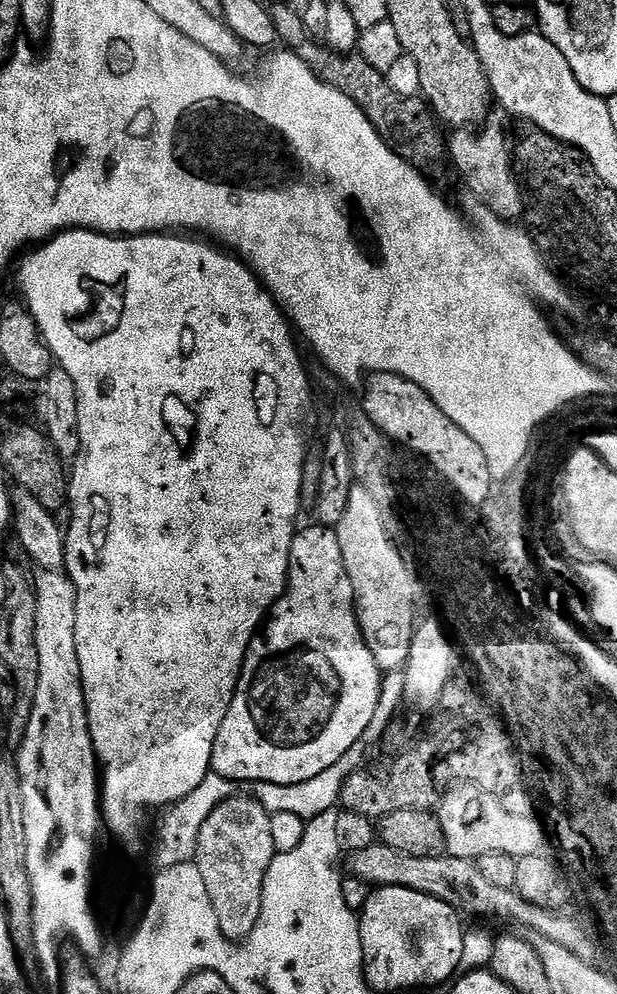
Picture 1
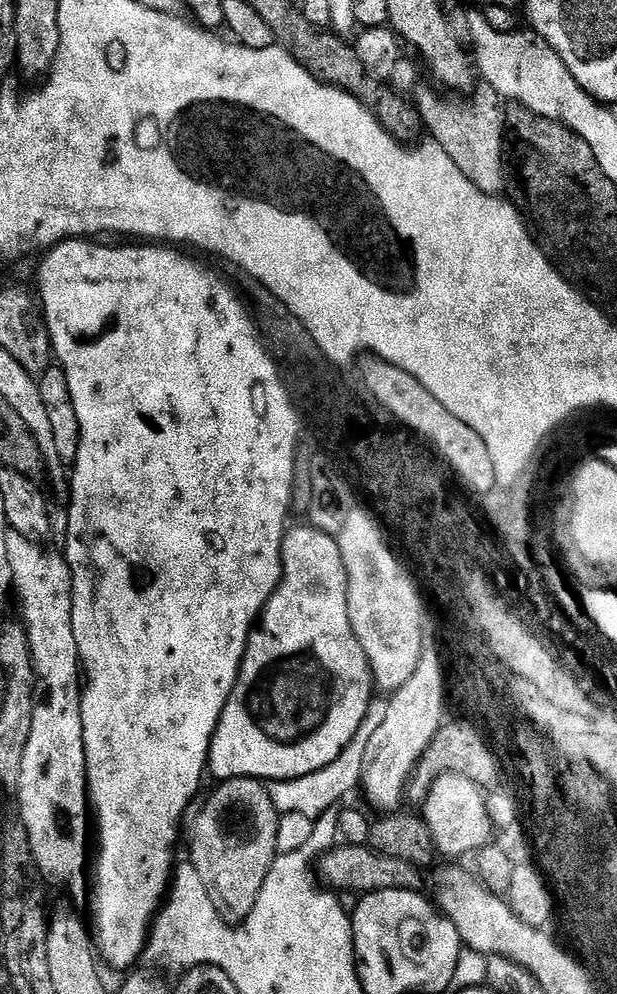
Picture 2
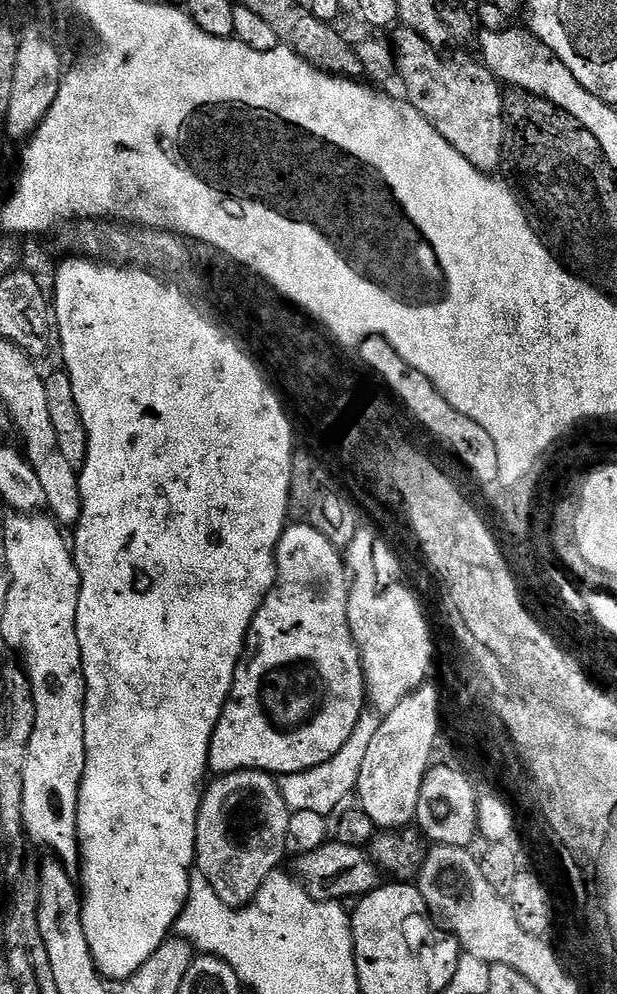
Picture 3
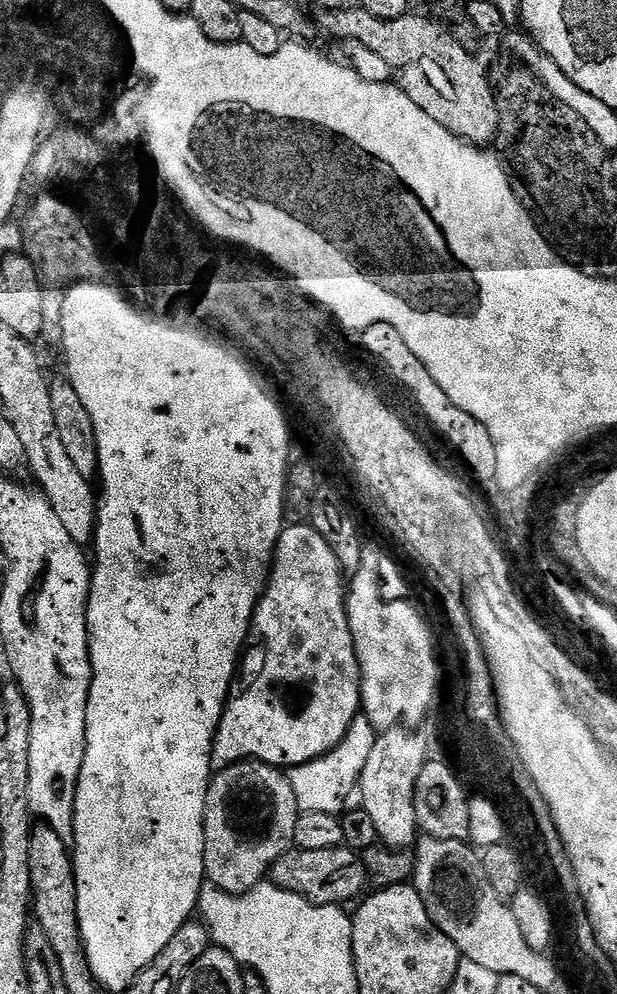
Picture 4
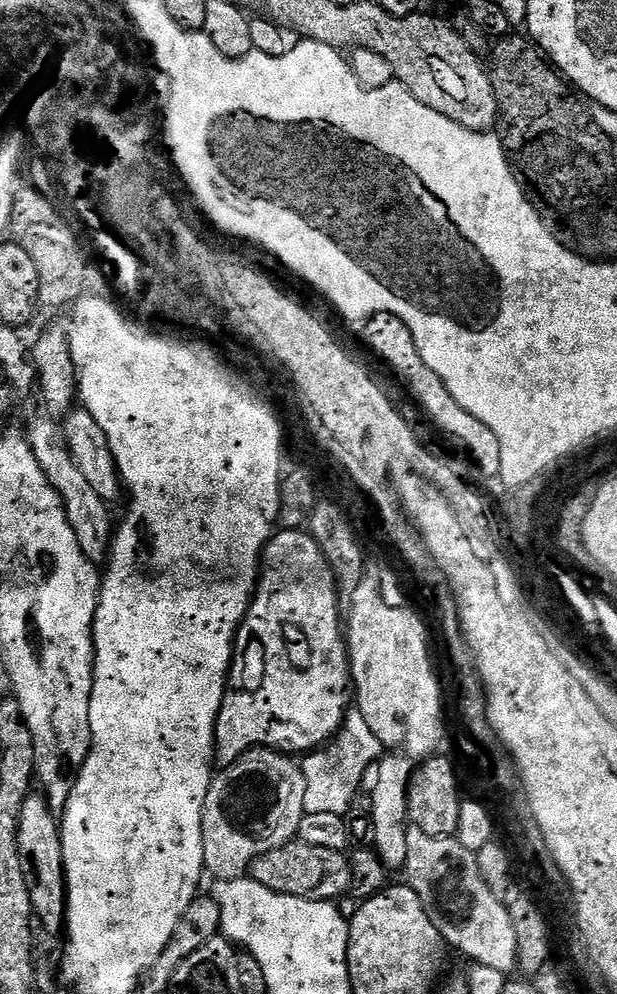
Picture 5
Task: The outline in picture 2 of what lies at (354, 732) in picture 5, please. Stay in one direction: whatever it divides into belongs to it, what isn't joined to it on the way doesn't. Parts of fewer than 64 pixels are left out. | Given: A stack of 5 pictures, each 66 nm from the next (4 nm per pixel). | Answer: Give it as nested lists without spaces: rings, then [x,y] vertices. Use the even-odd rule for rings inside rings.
[[[374,698],[366,710],[366,718],[362,718],[362,726],[358,726],[358,734],[350,738],[350,746],[330,762],[322,770],[314,774],[306,774],[297,780],[274,780],[268,784],[268,793],[274,802],[274,806],[281,812],[290,814],[306,814],[313,818],[321,816],[326,810],[337,807],[339,801],[347,792],[352,792],[361,787],[362,762],[366,758],[366,746],[370,743],[370,737],[376,733],[378,726],[382,726],[382,721],[386,719],[388,700],[384,698]]]

